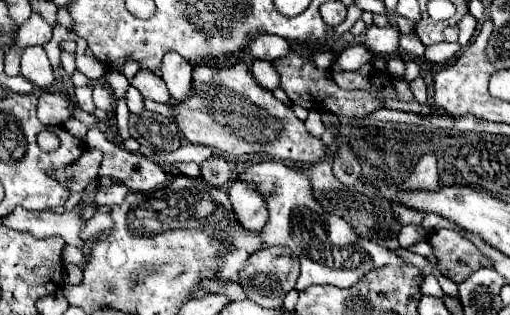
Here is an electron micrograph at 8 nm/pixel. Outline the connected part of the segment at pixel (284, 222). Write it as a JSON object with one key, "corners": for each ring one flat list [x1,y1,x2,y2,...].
{"corners":[[268,159,250,165,238,175,238,179,246,185,252,185,252,189,258,189,258,193,264,197,264,203,268,205,268,225,262,229,262,247,284,245,298,255,302,267,296,283,298,291,316,283,350,287,374,267,404,263,390,249,356,237,344,219,324,213,308,187,308,177,292,167,288,169,282,161]]}

